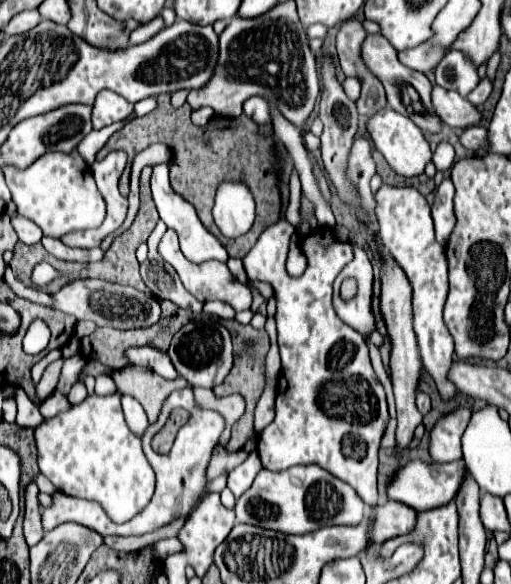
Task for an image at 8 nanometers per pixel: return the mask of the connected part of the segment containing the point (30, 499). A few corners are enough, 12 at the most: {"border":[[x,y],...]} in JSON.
{"border":[[37,485],[25,491],[25,539],[29,547],[45,535]]}

